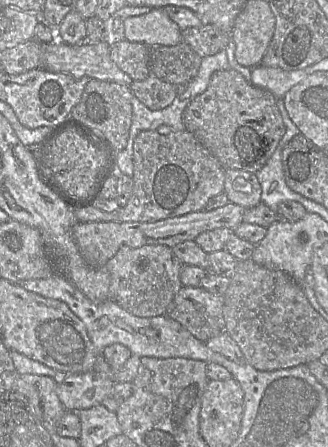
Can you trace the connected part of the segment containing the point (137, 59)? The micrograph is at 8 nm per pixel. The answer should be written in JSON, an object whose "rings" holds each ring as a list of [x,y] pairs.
{"rings":[[[122,40],[109,46],[113,62],[132,80],[144,80],[148,77],[150,47],[128,40]]]}

